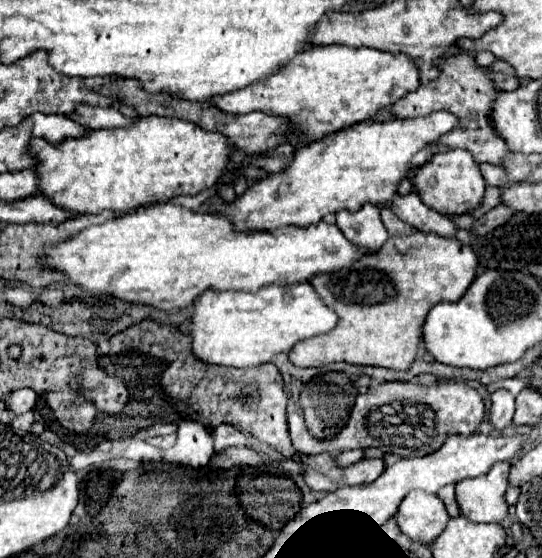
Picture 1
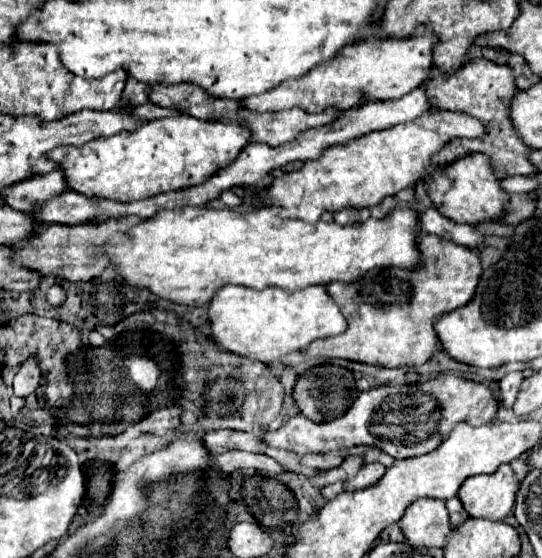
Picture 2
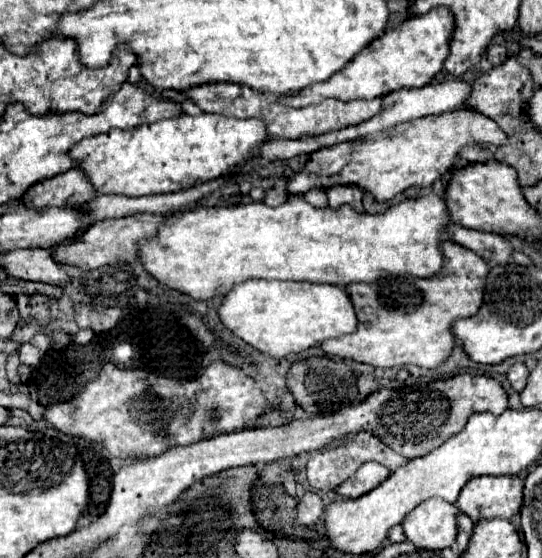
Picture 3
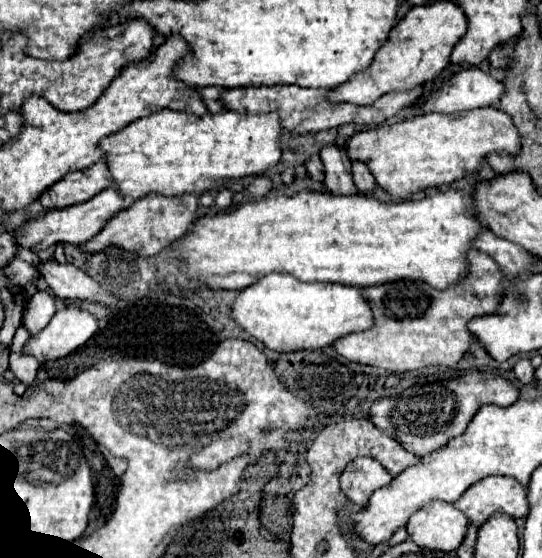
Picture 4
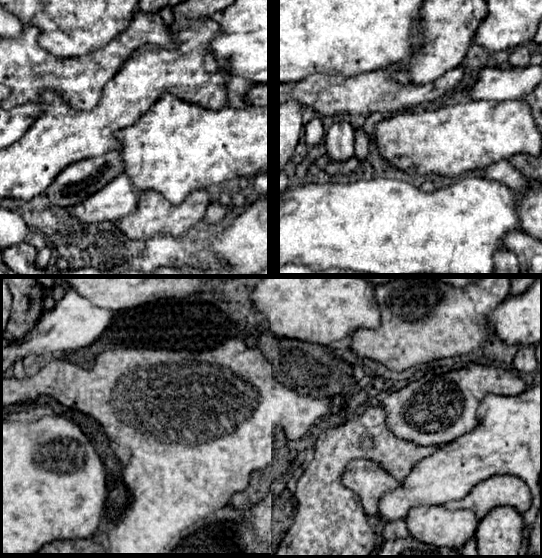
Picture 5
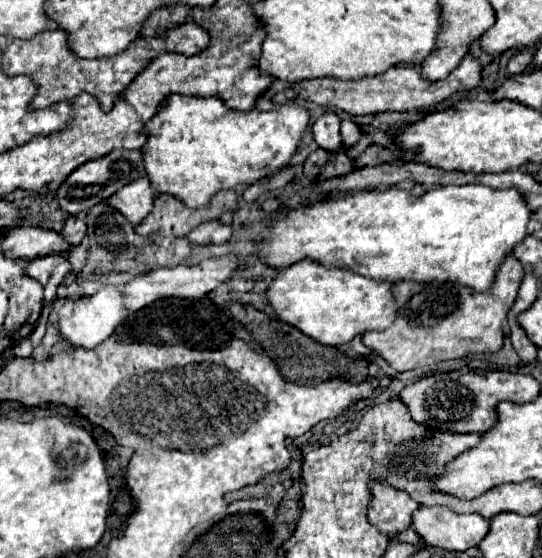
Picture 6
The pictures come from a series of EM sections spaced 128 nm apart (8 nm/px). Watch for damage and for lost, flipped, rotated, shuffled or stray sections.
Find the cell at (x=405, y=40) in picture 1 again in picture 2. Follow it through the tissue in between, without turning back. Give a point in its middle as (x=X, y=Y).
(x=456, y=20)

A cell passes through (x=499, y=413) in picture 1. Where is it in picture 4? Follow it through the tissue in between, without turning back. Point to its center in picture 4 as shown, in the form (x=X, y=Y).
(x=524, y=371)

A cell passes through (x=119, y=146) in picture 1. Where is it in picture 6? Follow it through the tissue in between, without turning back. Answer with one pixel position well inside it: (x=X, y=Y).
(x=196, y=146)

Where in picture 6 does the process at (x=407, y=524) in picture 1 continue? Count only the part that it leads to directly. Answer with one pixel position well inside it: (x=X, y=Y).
(x=439, y=528)

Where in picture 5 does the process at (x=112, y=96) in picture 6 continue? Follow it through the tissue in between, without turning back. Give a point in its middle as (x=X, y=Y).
(x=22, y=66)

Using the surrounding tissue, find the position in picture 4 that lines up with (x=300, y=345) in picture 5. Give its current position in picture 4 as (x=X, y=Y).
(x=303, y=348)

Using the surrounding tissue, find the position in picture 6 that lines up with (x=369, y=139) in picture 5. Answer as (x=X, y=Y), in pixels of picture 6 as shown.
(x=360, y=145)

